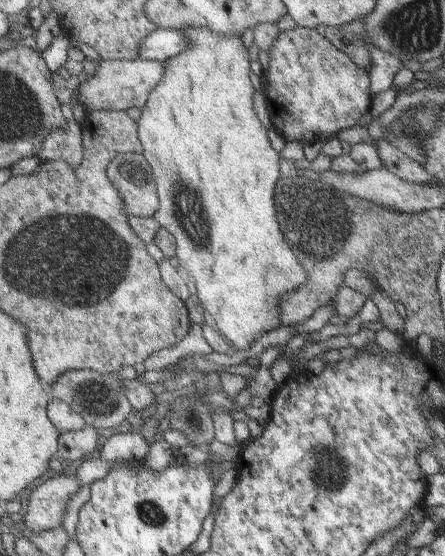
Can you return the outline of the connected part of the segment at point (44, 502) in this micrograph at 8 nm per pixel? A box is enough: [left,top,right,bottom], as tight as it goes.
[23,472,81,534]

